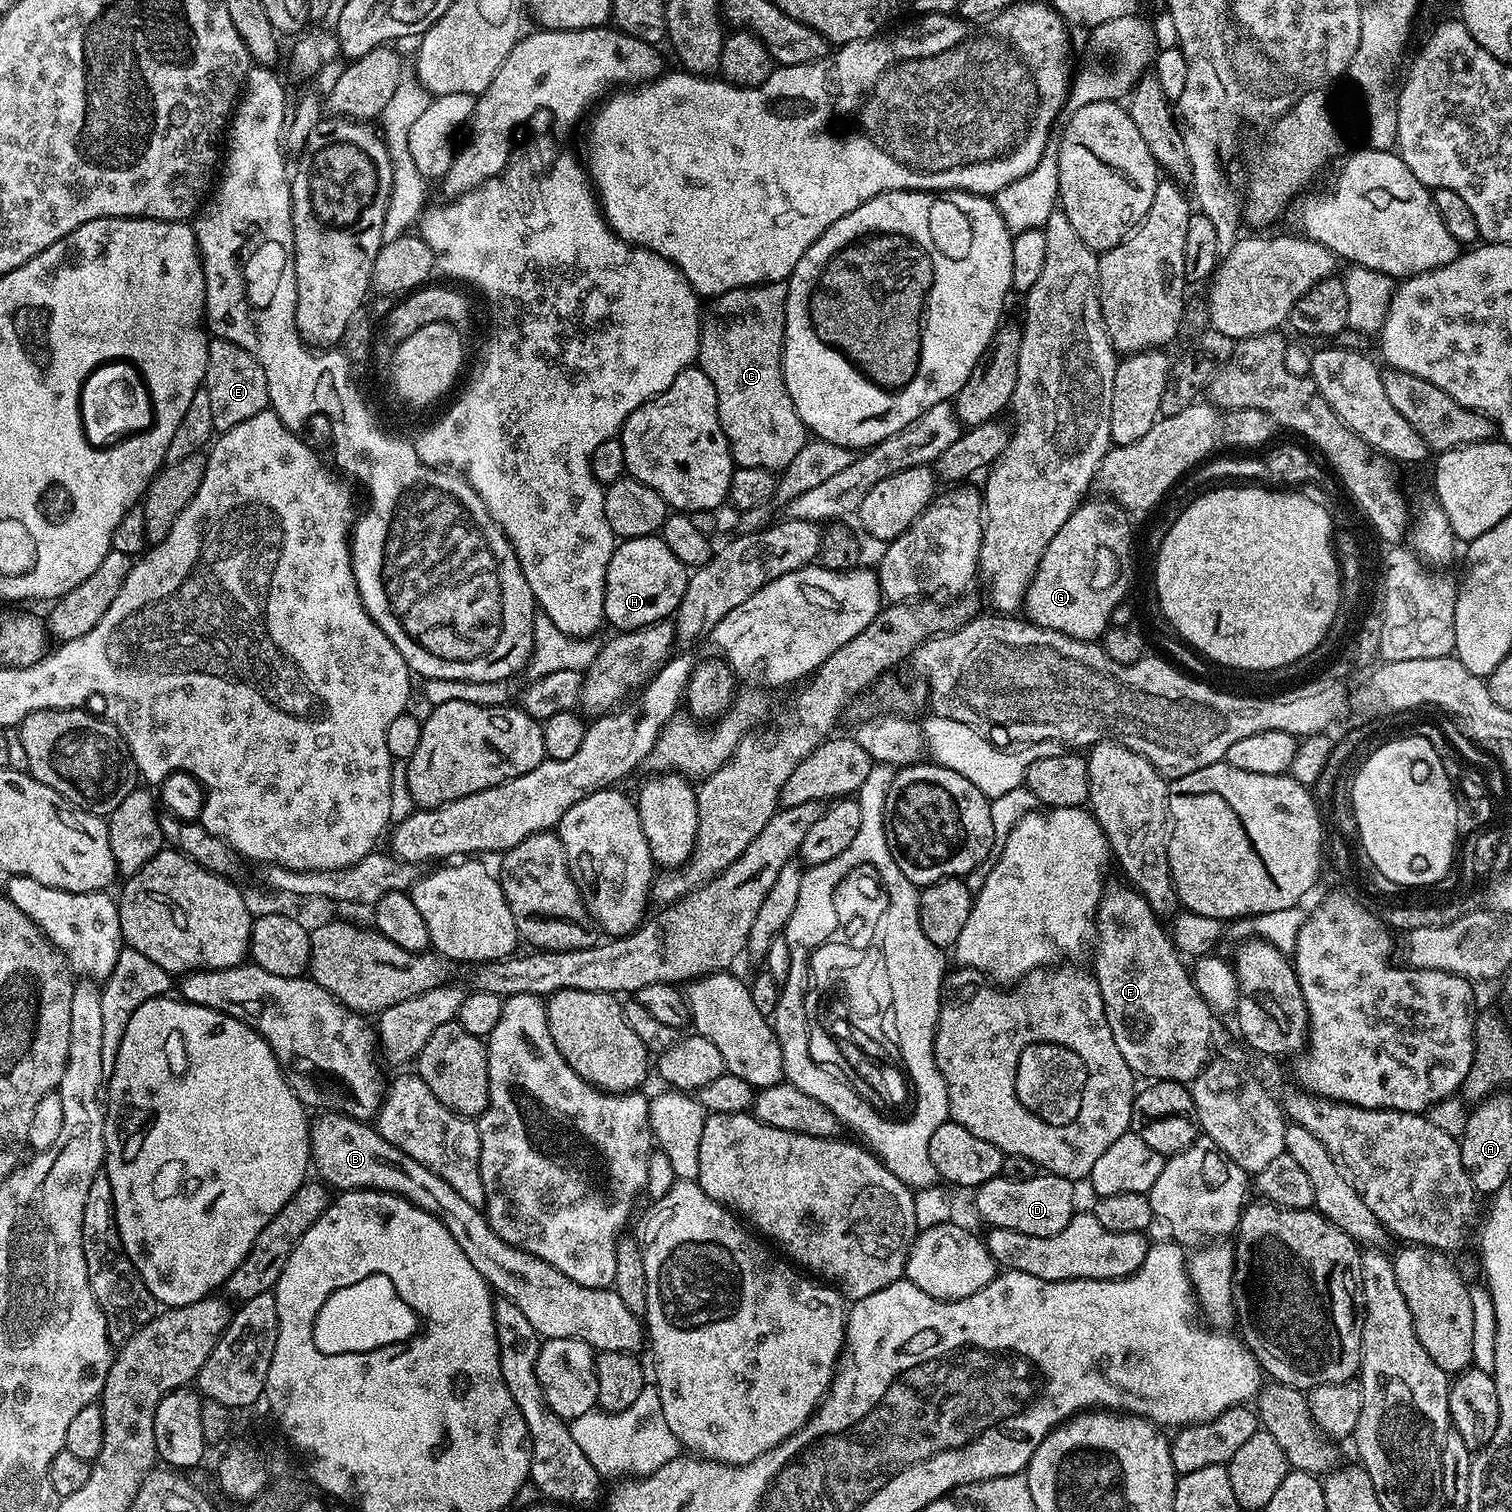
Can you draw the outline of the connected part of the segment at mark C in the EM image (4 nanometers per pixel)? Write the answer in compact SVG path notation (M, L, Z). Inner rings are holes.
M757 284L750 288L732 288L707 305L700 322L698 366L714 382L718 398L718 422L728 439L733 465L742 468L765 468L770 473L794 462L794 454L806 443L806 429L784 381L784 331L788 285Z

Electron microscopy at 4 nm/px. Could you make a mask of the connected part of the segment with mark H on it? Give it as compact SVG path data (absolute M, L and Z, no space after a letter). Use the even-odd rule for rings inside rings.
M643 536L620 540L612 552L606 570L606 586L604 587L604 618L609 625L613 624L620 632L633 632L636 628L645 628L651 624L659 624L675 613L682 602L688 585L689 569L684 567L678 558L674 558L670 546L659 536Z

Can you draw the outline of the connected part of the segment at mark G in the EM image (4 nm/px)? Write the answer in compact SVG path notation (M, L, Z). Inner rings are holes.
M1107 498L1081 503L1062 530L1050 538L1050 546L1038 562L1038 570L1024 595L1023 615L1040 628L1049 628L1075 640L1099 641L1108 631L1114 608L1128 596L1128 575L1132 572L1132 524L1129 513Z

